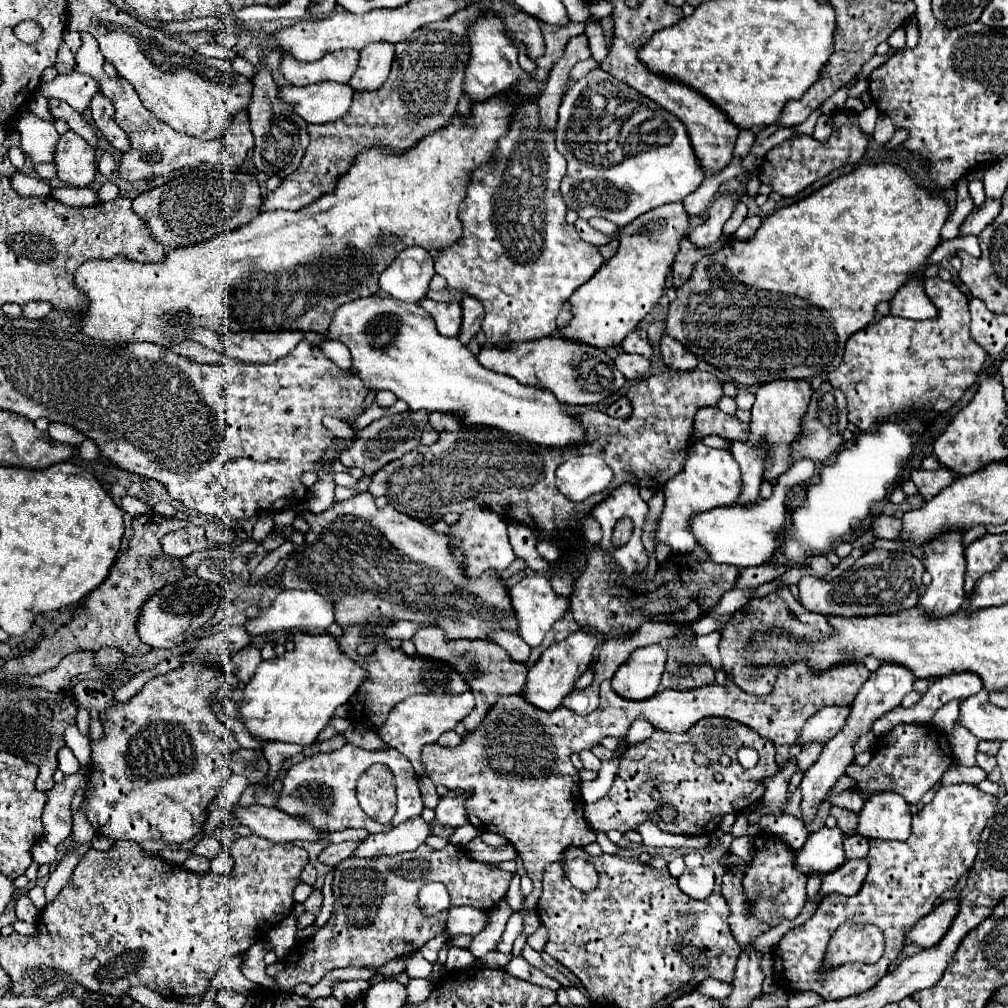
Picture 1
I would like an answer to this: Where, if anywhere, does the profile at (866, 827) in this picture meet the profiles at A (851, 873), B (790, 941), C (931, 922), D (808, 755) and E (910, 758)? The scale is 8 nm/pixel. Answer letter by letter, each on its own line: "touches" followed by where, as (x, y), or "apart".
A: apart
B: touches (893, 839)
C: apart
D: apart
E: touches (890, 791)

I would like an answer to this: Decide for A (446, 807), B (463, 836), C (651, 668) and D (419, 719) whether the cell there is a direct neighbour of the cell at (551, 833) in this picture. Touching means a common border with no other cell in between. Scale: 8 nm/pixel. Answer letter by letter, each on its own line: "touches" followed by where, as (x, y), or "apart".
A: touches (464, 801)
B: touches (474, 826)
C: touches (624, 696)
D: touches (420, 754)

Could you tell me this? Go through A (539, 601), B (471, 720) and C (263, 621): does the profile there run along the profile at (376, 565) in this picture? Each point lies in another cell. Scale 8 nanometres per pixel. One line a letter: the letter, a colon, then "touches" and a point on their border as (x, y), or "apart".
A: touches (512, 609)
B: touches (458, 638)
C: touches (319, 592)

